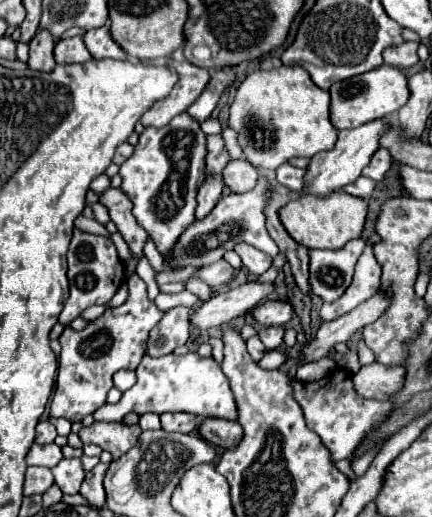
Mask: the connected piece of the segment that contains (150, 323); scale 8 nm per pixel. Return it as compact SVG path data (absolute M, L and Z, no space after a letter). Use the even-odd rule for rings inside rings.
M130 273L126 281L130 295L124 305L108 309L102 317L92 321L82 331L74 331L70 327L64 329L60 337L62 353L56 391L50 405L50 417L64 417L76 423L82 421L86 415L92 415L98 407L106 403L106 395L114 387L112 375L118 369L136 369L142 361L148 333L158 323L162 311L156 307L154 301L148 299L146 283L136 273Z

